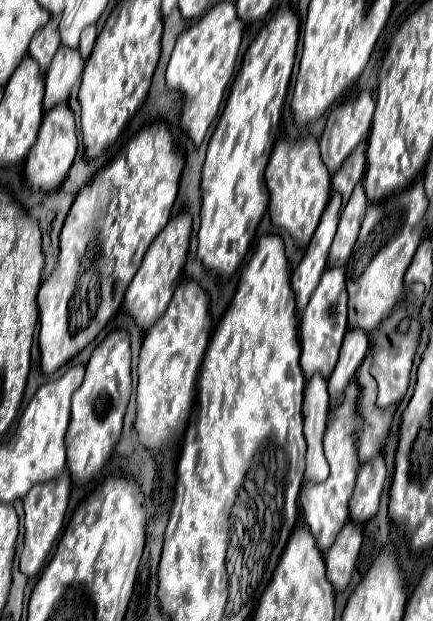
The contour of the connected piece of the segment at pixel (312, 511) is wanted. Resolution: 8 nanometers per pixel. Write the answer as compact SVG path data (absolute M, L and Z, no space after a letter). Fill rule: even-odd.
M355 381L349 383L345 391L345 399L339 407L329 411L329 421L327 421L327 431L325 431L325 457L329 461L331 473L323 483L317 485L307 485L301 495L301 507L303 507L303 517L305 523L309 525L319 549L325 553L341 527L349 521L349 497L355 487L357 479L357 469L359 469L359 459L357 459L357 429L361 425L359 413L357 413L357 399L359 399L359 385Z

